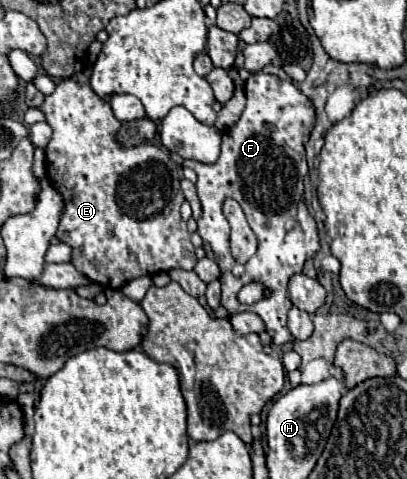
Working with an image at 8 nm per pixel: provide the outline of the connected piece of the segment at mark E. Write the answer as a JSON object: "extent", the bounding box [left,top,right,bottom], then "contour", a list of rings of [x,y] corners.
{"extent":[40,73,198,289],"contour":[[[84,73],[62,79],[56,91],[44,99],[40,111],[52,127],[52,137],[46,145],[46,175],[64,199],[64,215],[56,237],[72,247],[72,263],[76,269],[90,281],[110,289],[120,289],[142,275],[168,273],[176,267],[192,269],[198,259],[190,243],[186,221],[180,217],[184,195],[178,179],[178,165],[170,159],[170,153],[150,143],[122,147],[115,139],[121,122],[114,117],[110,105],[92,91]]]}

